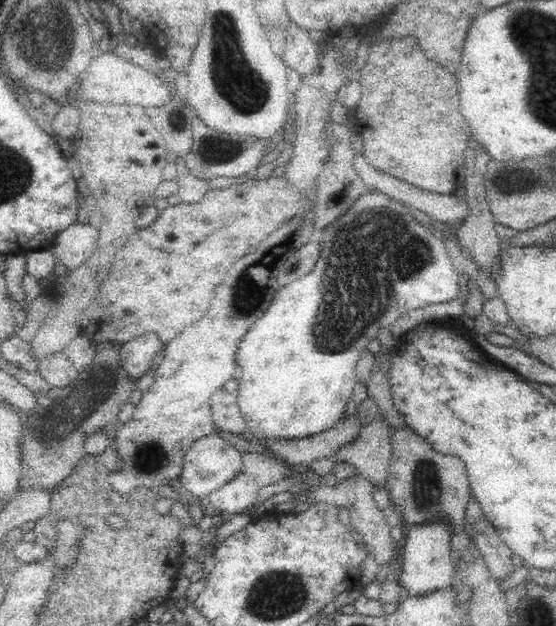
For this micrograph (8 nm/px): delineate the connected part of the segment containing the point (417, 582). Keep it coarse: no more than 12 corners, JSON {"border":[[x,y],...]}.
{"border":[[409,525],[401,580],[411,596],[452,583],[453,527]]}

